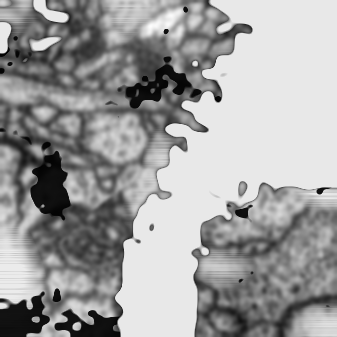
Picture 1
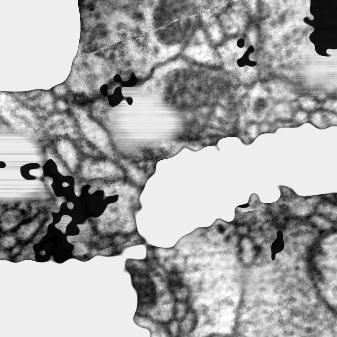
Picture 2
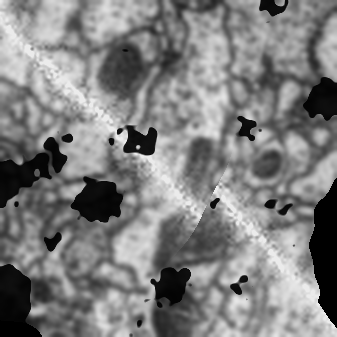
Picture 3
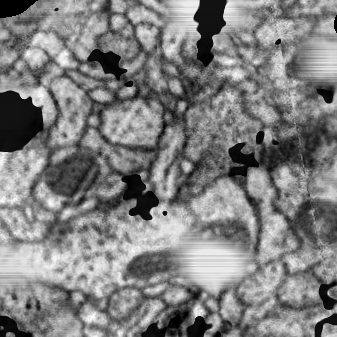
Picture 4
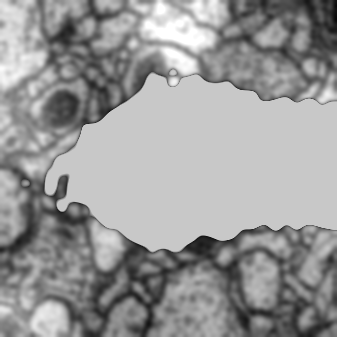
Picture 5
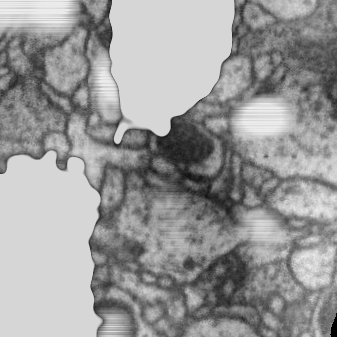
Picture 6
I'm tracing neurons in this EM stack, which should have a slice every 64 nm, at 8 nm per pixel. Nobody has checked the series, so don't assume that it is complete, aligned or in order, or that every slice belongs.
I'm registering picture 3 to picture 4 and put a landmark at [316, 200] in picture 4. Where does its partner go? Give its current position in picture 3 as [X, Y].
[154, 311]

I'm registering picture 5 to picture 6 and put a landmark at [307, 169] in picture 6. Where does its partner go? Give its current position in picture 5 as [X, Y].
[149, 334]

